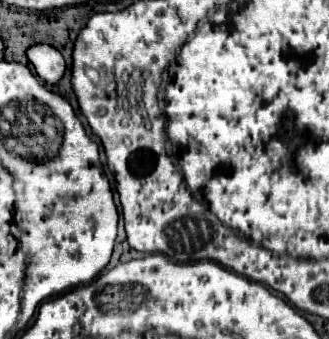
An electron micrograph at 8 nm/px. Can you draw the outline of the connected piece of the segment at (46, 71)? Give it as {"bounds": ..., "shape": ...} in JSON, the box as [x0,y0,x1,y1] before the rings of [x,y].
{"bounds":[27,44,65,84],"shape":[[[35,44],[27,50],[27,58],[29,62],[35,66],[37,76],[47,82],[47,84],[55,84],[61,80],[63,72],[65,72],[65,60],[61,56],[61,52],[57,48],[53,48],[51,44]]]}

